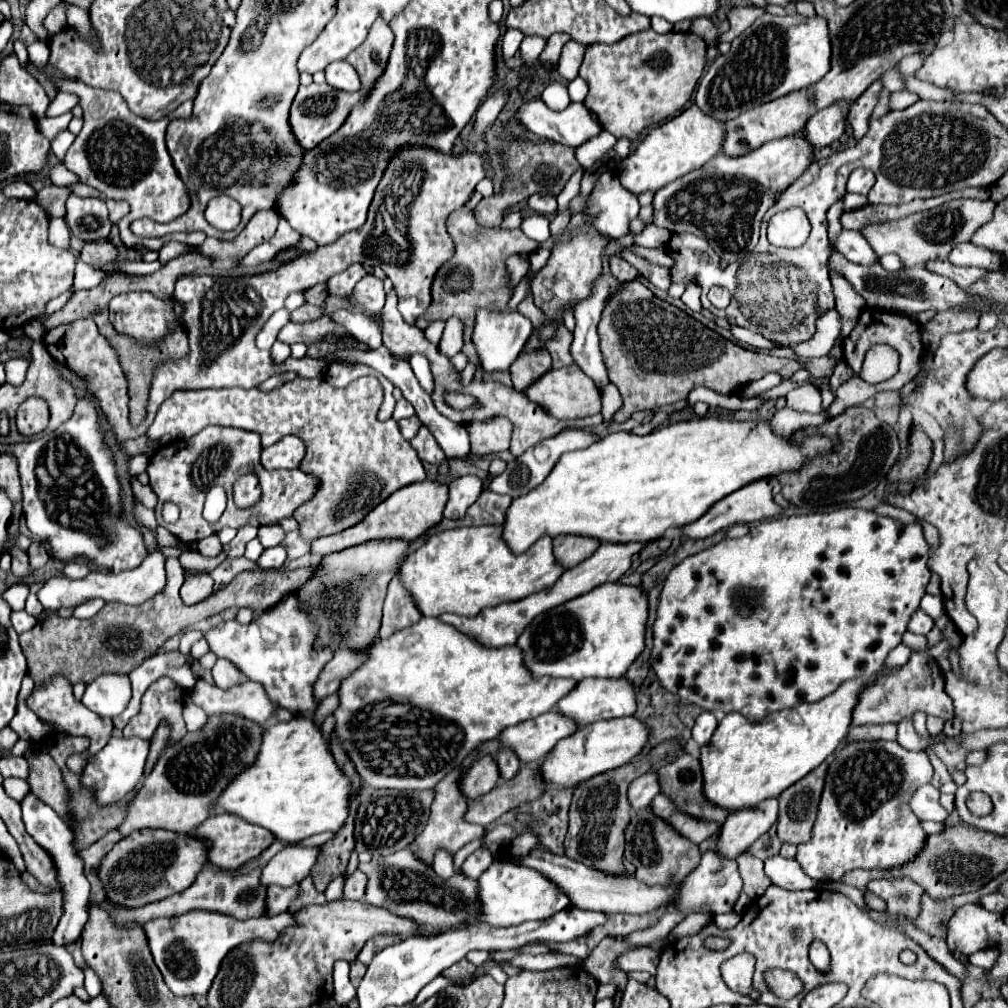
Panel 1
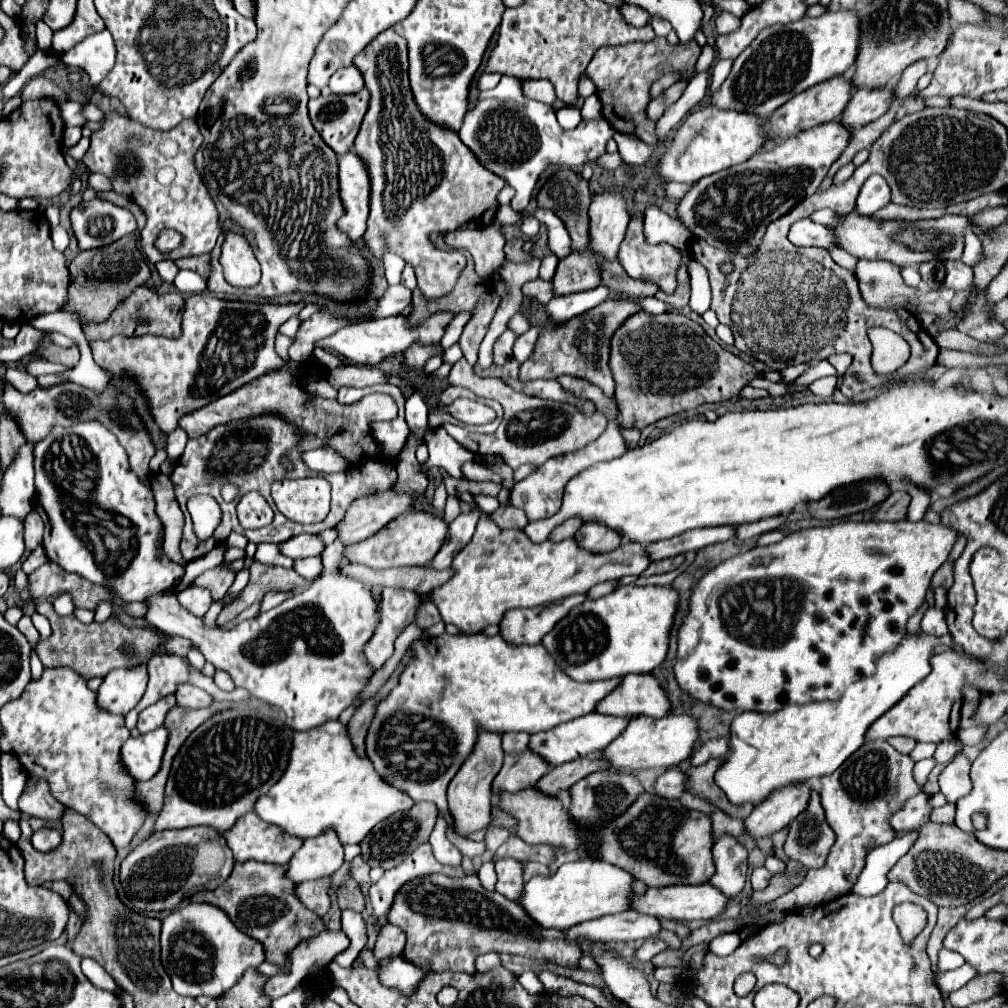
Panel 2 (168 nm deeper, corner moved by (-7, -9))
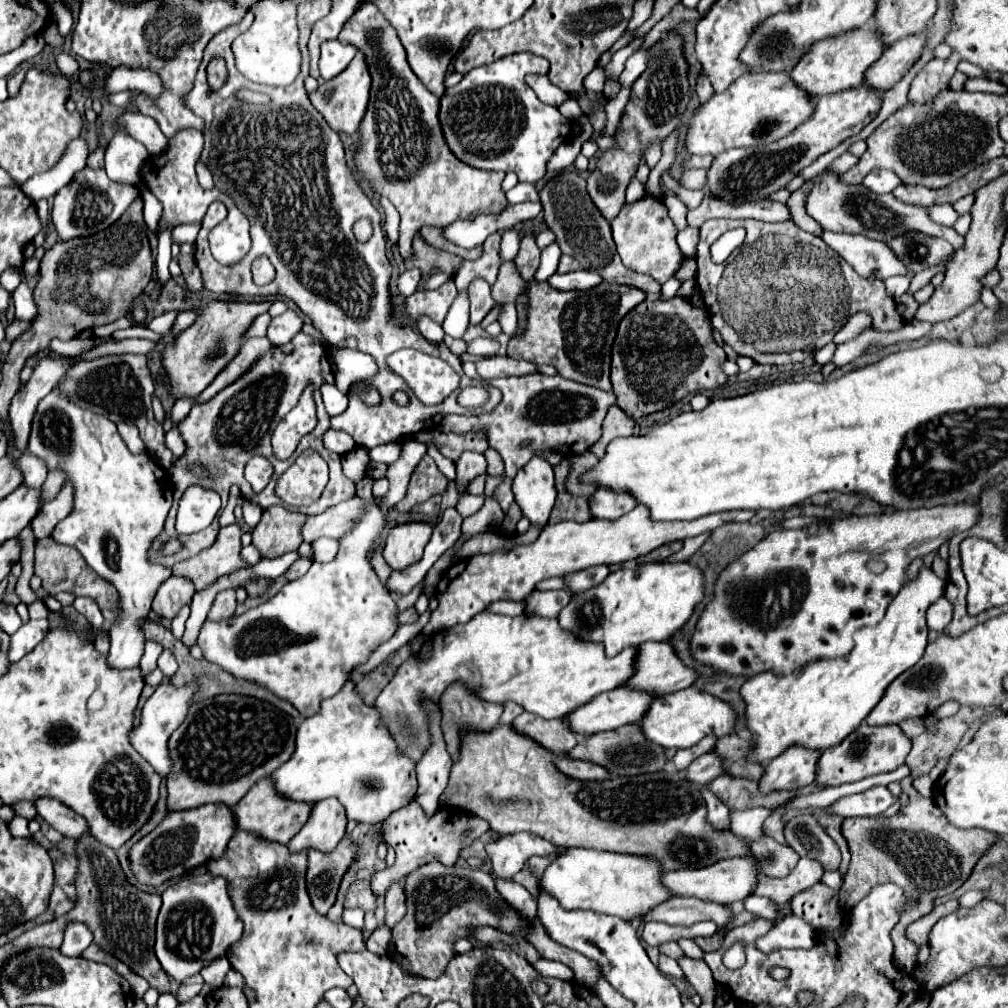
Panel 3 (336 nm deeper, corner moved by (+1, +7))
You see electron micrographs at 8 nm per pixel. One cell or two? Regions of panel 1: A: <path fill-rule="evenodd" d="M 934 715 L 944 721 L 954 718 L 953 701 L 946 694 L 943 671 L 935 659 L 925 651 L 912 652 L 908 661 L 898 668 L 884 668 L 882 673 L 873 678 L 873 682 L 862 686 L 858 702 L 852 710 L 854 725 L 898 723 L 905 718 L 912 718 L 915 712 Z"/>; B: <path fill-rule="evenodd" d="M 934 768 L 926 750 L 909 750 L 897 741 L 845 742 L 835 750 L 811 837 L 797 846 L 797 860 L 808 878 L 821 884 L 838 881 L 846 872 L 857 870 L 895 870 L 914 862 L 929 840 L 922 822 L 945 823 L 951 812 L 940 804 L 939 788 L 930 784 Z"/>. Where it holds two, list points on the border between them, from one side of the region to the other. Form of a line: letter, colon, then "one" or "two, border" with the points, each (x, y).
A: one
B: two, border (929, 784), (926, 783), (921, 786), (909, 801), (909, 806), (921, 822)

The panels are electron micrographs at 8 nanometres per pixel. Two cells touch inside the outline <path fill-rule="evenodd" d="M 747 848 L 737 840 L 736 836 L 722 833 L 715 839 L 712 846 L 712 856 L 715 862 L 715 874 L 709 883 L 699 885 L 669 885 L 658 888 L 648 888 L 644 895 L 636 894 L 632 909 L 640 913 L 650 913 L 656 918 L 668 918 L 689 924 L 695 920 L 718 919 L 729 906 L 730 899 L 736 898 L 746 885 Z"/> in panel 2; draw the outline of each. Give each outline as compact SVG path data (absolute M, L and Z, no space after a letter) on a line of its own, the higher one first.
M722 833L713 843L712 856L716 871L709 883L730 899L736 898L746 885L749 870L747 853L743 843L728 833Z
M711 883L699 885L669 885L658 888L648 888L644 895L636 894L632 909L640 913L650 913L656 918L668 918L689 924L695 920L718 919L729 906L730 898Z

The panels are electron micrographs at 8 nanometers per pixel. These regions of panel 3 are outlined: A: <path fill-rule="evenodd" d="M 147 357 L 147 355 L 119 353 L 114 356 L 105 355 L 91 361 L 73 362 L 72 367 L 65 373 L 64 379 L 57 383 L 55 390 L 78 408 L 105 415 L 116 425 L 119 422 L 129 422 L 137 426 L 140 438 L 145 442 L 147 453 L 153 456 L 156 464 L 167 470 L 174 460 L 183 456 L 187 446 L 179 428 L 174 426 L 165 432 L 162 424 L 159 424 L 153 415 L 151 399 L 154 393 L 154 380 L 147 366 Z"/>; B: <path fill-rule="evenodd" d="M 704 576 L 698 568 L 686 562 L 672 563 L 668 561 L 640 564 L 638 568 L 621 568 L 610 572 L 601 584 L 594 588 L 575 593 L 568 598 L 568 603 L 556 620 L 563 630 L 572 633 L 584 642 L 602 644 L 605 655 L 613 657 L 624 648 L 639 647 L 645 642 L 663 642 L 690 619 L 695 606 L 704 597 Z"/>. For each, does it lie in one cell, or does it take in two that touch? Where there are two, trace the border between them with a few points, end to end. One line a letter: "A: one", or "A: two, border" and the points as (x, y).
A: two, border (165, 432), (163, 441), (174, 459)
B: one

